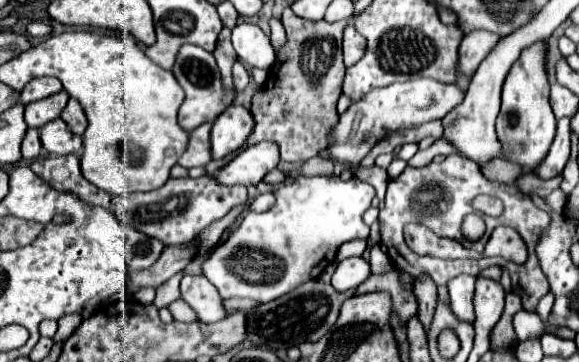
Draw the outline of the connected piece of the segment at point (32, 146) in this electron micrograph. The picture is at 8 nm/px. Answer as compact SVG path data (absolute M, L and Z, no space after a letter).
M29 129L25 139L23 139L23 159L25 161L31 161L35 157L41 155L41 139L39 139L39 129Z

